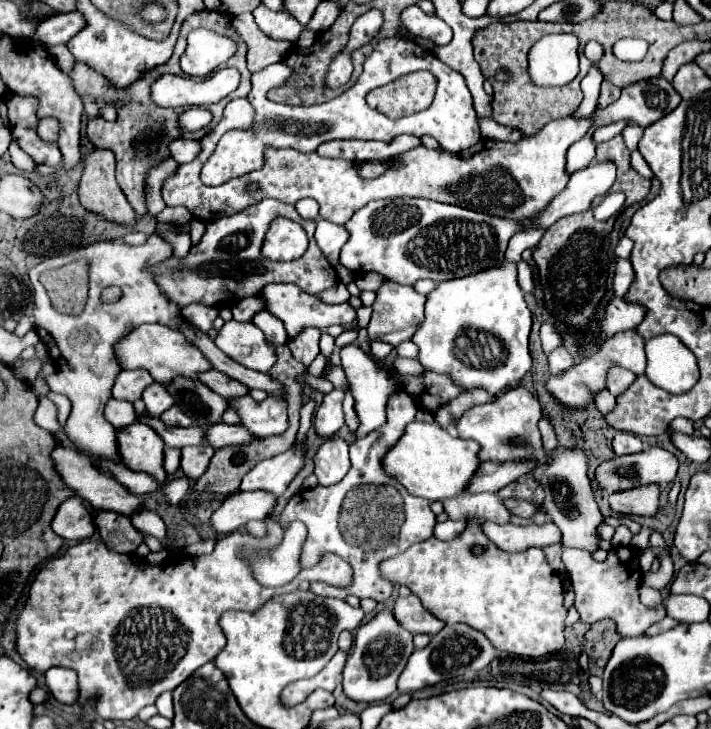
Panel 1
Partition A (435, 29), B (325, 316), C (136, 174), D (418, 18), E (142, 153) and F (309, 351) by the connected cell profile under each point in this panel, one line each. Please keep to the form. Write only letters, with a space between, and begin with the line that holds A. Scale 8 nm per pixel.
A D
B
C E
F

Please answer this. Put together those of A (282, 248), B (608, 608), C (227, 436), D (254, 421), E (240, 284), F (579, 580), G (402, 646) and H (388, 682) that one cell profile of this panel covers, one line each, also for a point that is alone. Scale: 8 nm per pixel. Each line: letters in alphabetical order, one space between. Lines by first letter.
A
B F
C
D
E
G H

